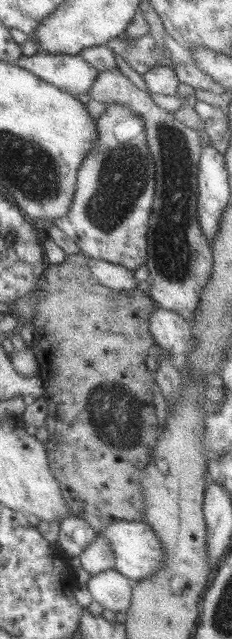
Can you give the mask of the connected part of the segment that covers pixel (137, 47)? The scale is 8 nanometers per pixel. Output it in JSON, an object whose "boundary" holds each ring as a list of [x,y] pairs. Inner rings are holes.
{"boundary":[[[150,34],[132,38],[132,44],[126,44],[126,42],[122,42],[120,38],[116,37],[108,40],[106,45],[112,49],[116,55],[120,55],[124,63],[140,76],[157,63],[154,54],[152,54],[154,38],[152,38]]]}

